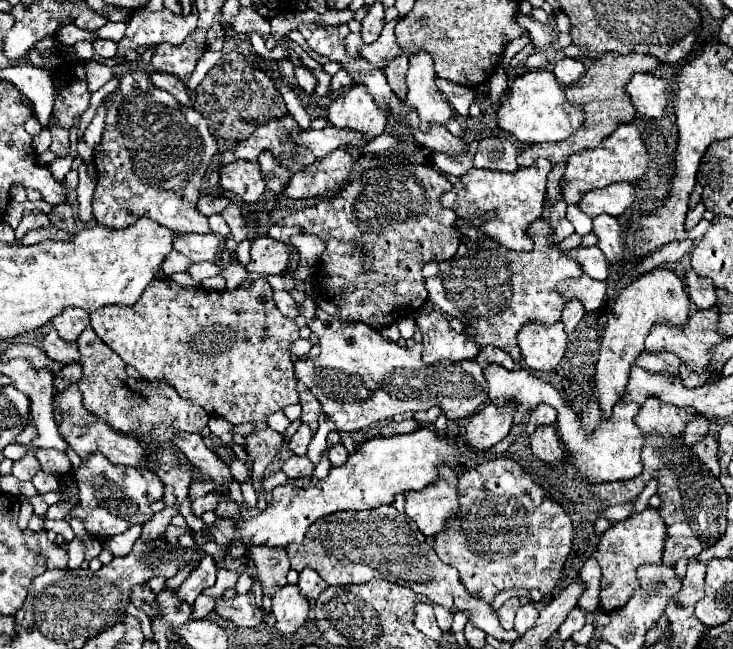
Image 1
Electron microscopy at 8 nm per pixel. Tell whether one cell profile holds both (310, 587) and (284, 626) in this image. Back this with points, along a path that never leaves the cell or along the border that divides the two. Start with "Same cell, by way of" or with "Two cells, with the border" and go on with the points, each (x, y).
Two cells, with the border (297, 585), (299, 586), (301, 595), (305, 597), (305, 599), (308, 599), (309, 602)

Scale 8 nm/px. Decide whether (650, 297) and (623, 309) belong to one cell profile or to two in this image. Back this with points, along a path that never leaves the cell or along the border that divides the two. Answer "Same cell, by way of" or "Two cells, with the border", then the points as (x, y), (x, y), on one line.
Same cell, by way of (636, 298)

